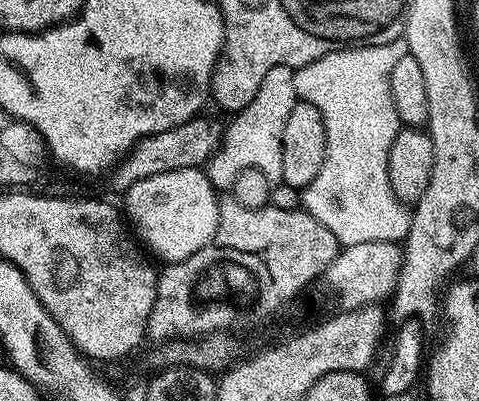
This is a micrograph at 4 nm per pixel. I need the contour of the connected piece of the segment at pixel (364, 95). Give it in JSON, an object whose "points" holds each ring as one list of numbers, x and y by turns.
{"points":[[403,39,382,43,381,45,359,45,353,49,339,49,330,55,322,55,322,59,318,59,314,63,306,63,306,67,296,70,294,75,294,91,297,98,306,103,311,103,313,107,318,107,318,111,322,111,322,119,326,123,326,159,322,163,322,171,318,171,318,175,314,175,314,179,302,191,302,208,305,213,309,213,314,219,318,219,318,223,322,223,322,227,326,227,326,231,330,231,330,235,334,235,334,239,342,247,354,243,386,243,387,241,400,243,403,242,410,231,412,214,409,206,398,200,394,195,394,191,390,187,390,175,388,174,390,147,402,128,400,116,394,107,394,99,390,95,390,71,394,71,398,59,402,59,402,55,406,55,408,52,408,43]]}

